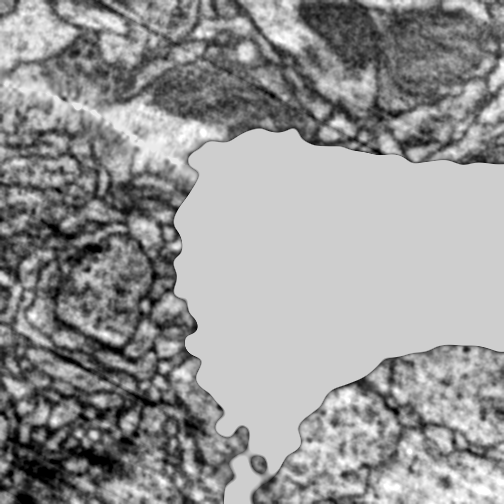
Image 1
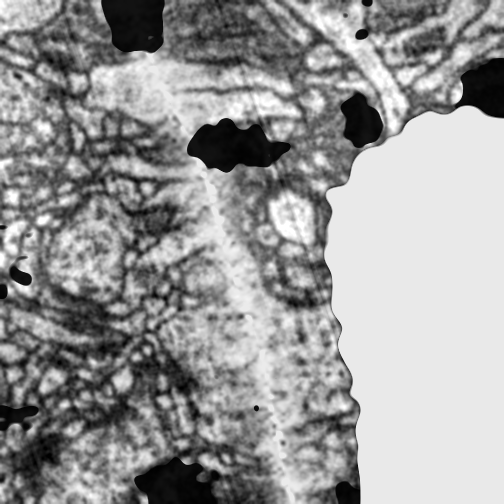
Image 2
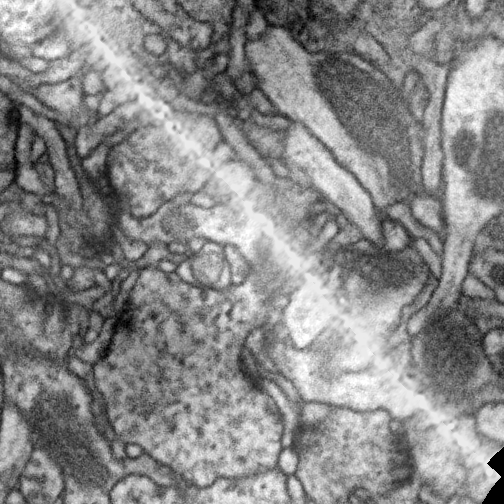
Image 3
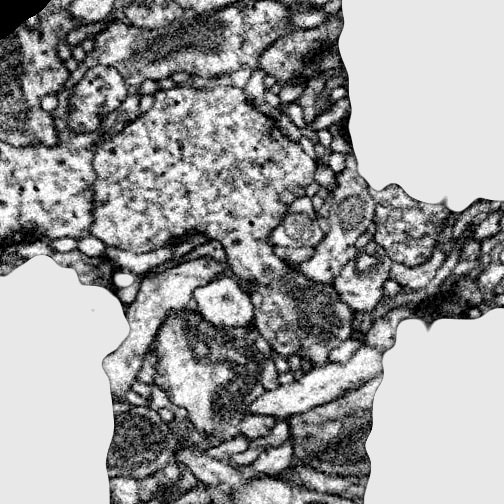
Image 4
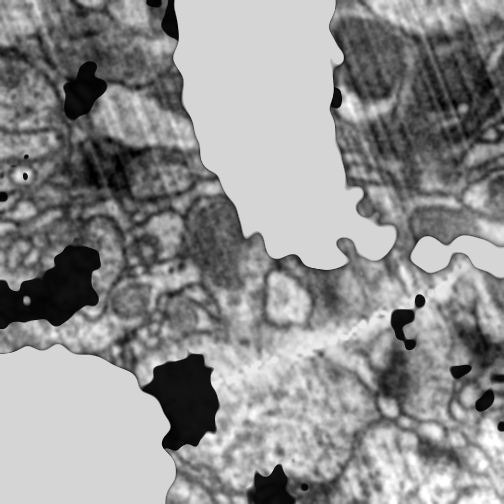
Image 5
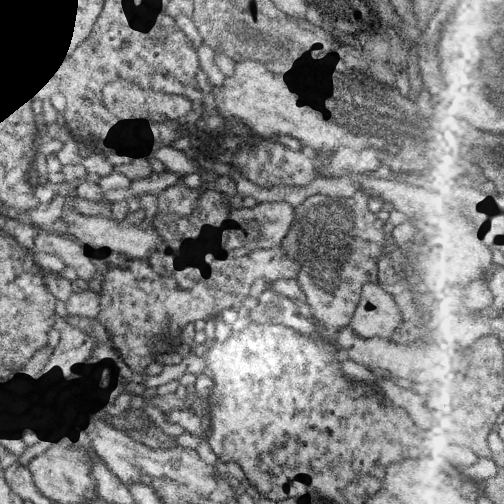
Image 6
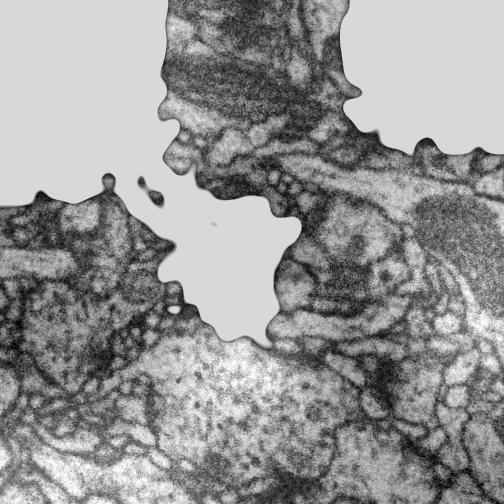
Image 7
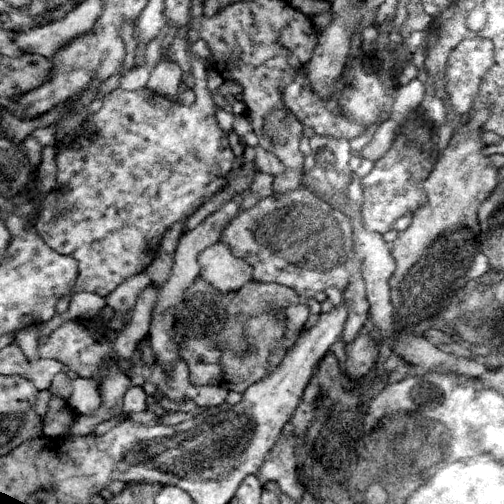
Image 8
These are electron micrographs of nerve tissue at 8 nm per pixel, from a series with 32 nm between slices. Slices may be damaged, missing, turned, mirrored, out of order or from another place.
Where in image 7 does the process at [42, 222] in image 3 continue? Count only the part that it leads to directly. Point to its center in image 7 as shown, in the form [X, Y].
[1, 394]

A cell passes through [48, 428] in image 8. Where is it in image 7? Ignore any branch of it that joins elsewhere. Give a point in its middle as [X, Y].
[500, 386]

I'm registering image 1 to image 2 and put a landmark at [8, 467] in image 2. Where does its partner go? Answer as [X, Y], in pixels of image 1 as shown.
[10, 500]

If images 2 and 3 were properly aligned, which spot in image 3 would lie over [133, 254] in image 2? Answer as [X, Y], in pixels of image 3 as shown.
[183, 199]

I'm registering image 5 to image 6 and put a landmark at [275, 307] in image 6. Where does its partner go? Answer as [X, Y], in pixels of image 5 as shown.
[185, 316]

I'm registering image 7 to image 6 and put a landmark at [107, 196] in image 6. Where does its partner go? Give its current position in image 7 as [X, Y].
[8, 225]

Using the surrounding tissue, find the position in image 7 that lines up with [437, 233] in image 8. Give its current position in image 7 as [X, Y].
[182, 99]

